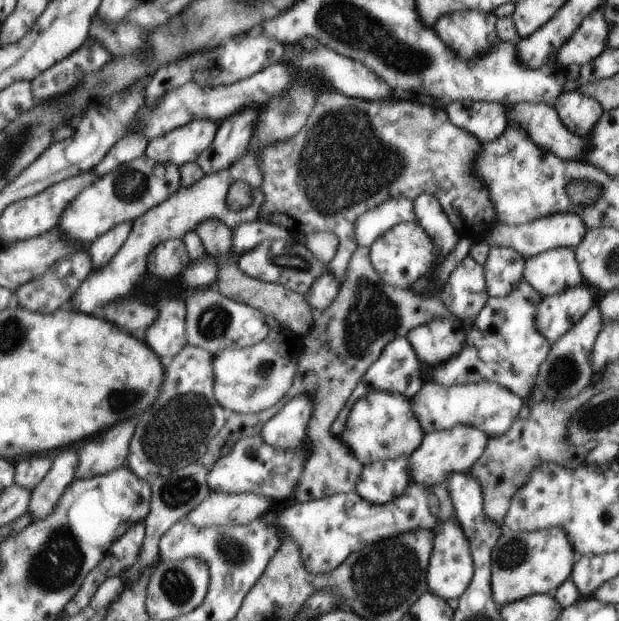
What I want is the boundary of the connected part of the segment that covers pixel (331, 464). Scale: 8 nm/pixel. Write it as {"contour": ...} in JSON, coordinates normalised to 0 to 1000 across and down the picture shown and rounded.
{"contour":[[[578,395],[570,404],[538,486],[509,509],[502,531],[488,541],[496,548],[496,560],[488,559],[481,573],[483,605],[475,605],[477,625],[470,625],[470,634],[473,639],[498,636],[506,646],[506,660],[494,694],[502,715],[491,750],[496,760],[488,760],[481,773],[483,792],[473,792],[480,808],[532,802],[572,789],[586,750],[533,694],[533,688],[548,662],[564,647],[598,586],[611,578],[617,560],[630,548],[653,543],[670,525],[725,509],[730,507],[711,477],[680,478],[661,464],[641,464],[619,452],[599,425],[595,398]]]}

